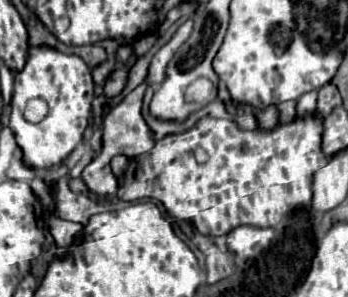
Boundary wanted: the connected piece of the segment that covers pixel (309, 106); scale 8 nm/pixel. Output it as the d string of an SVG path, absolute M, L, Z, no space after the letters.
M311 90L311 92L303 94L303 96L297 100L297 114L299 114L299 116L305 116L305 114L313 114L313 112L315 112L317 92L319 92L319 90Z

